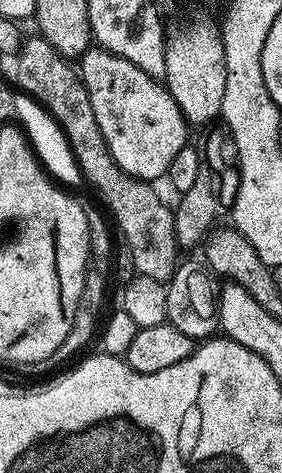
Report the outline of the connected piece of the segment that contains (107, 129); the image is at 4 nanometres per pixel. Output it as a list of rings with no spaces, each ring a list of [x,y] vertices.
[[[98,46],[88,48],[78,61],[77,67],[83,78],[85,90],[89,94],[93,114],[97,114],[97,126],[101,126],[103,141],[107,144],[109,154],[117,162],[117,166],[121,166],[121,170],[136,176],[139,180],[155,182],[158,176],[159,179],[166,177],[169,162],[173,162],[174,156],[189,144],[187,119],[181,114],[177,102],[173,102],[171,93],[160,81],[145,74],[145,70],[133,66],[133,62]]]

